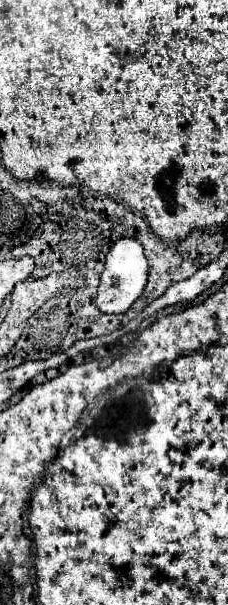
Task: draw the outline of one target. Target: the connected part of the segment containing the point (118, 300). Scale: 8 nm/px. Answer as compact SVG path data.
M133 237L119 239L117 243L111 245L111 249L107 253L107 261L105 261L105 269L101 273L101 283L99 283L95 305L103 313L109 313L109 315L111 313L125 313L141 297L145 283L147 283L147 271L149 271L149 263L143 255L141 243Z

